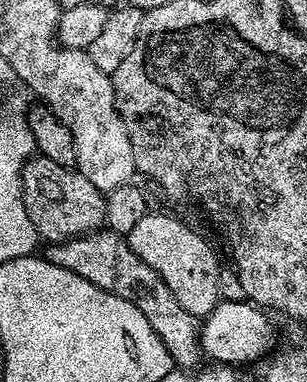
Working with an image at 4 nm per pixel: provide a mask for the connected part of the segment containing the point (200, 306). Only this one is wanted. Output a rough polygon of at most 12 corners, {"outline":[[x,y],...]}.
{"outline":[[170,214],[140,216],[127,244],[176,304],[205,319],[218,254]]}

